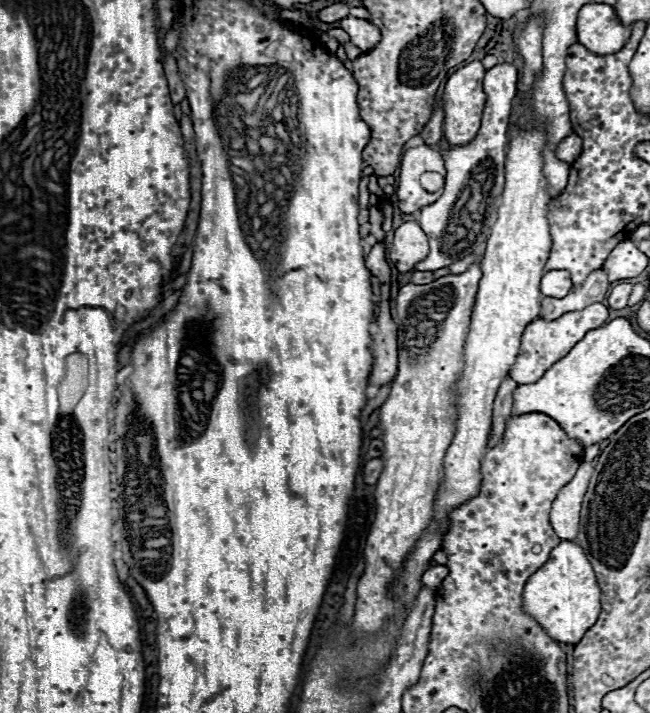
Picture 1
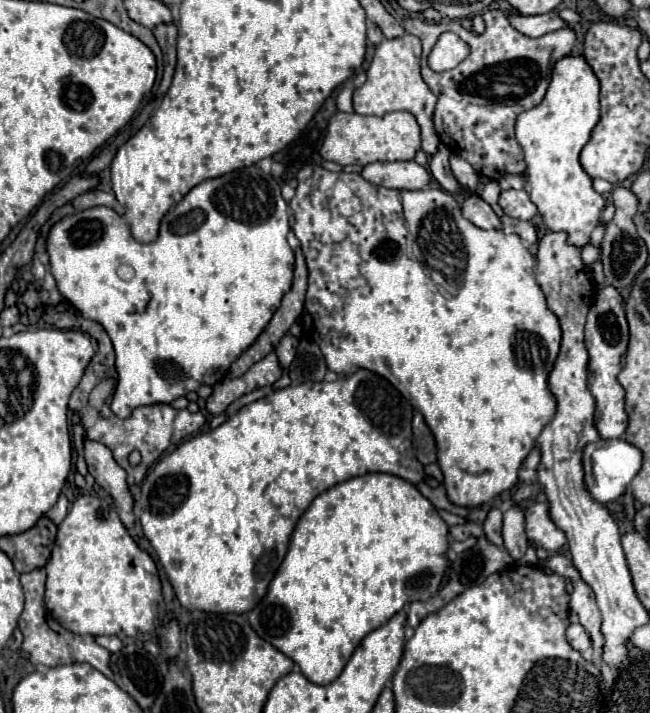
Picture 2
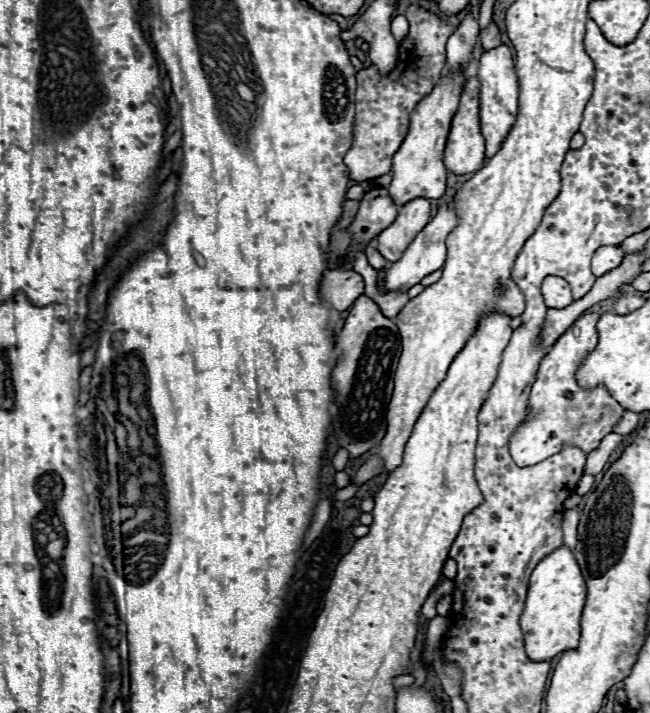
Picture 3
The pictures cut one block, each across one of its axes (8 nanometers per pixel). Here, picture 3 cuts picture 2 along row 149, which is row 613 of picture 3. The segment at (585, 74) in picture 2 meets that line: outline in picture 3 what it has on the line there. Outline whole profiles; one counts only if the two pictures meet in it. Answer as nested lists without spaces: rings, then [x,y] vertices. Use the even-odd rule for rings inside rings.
[[[560,546],[538,562],[532,572],[528,598],[520,616],[524,648],[532,660],[550,660],[564,650],[576,648],[580,640],[580,620],[586,604],[586,582],[570,548]]]

